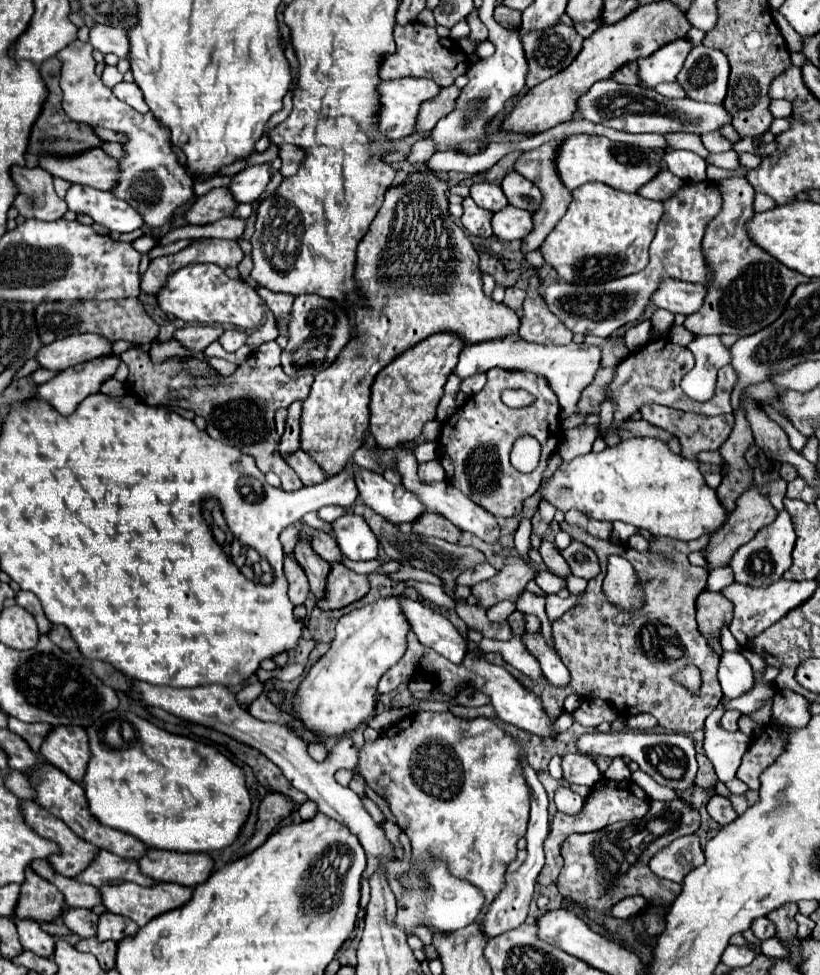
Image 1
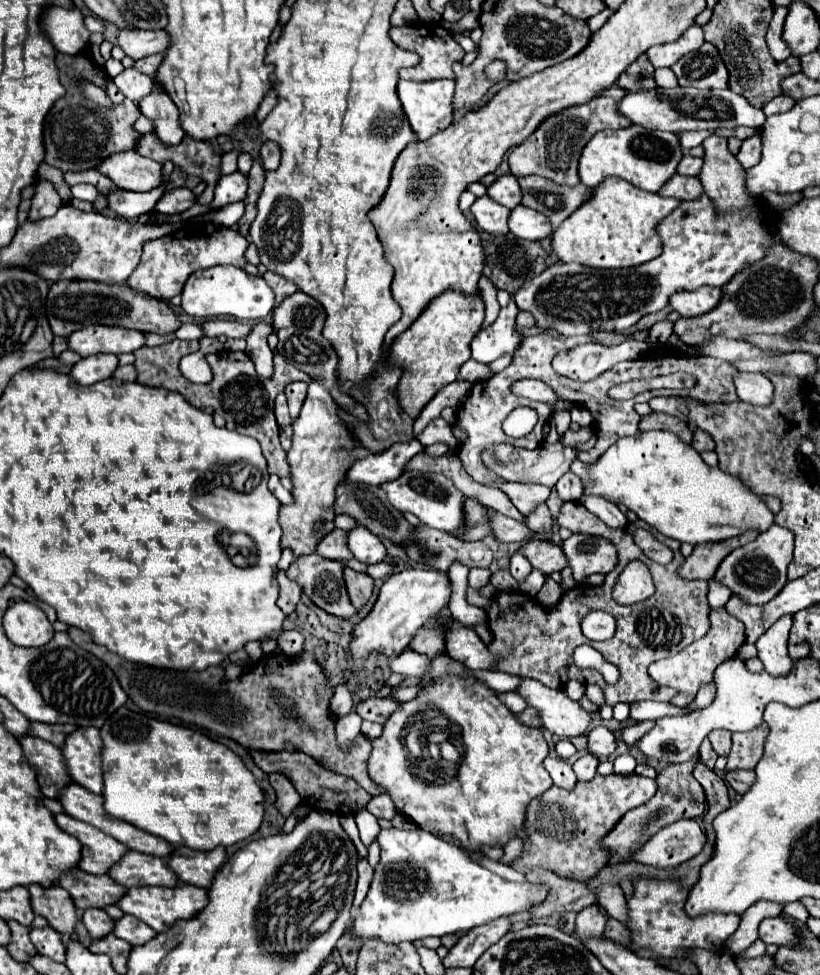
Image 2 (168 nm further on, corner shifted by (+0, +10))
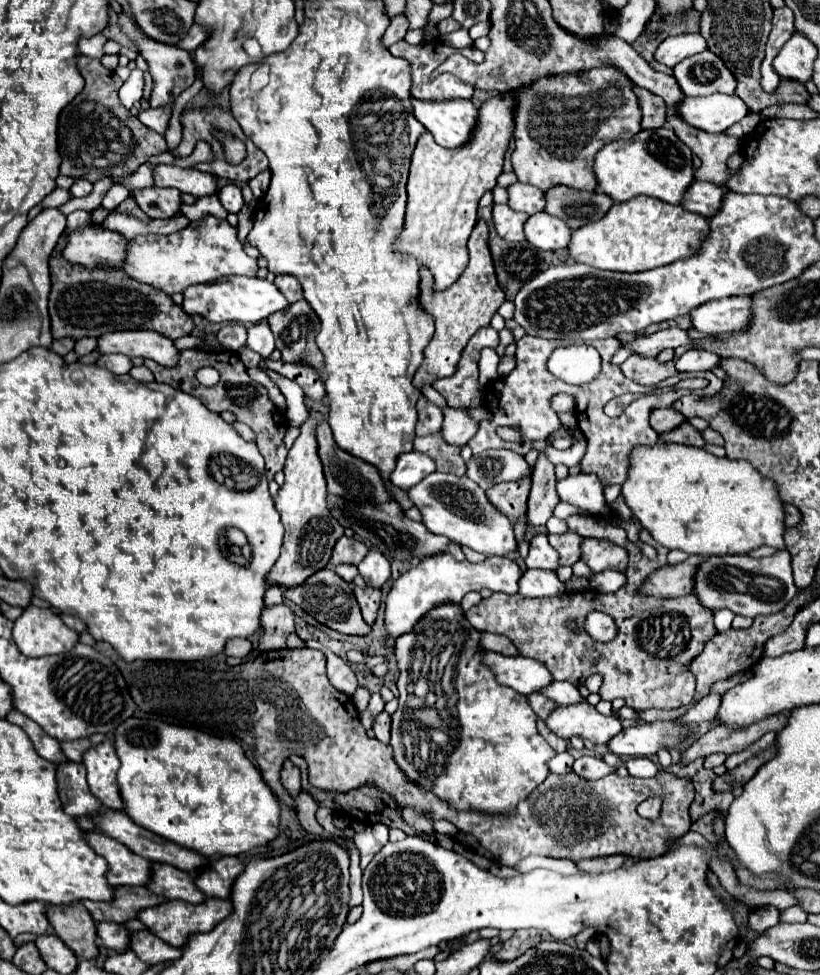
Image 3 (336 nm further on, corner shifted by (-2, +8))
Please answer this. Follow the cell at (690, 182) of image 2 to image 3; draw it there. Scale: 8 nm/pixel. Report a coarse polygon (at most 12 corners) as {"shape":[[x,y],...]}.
{"shape":[[695,180],[681,206],[709,218],[725,186]]}

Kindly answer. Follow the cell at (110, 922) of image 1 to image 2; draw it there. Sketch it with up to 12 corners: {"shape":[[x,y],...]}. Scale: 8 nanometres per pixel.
{"shape":[[135,916],[115,920],[117,938],[133,946],[149,942],[157,932]]}

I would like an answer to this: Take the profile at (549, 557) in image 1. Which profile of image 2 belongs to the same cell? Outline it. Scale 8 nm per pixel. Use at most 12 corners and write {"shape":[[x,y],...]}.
{"shape":[[545,504],[527,516],[527,526],[539,536],[553,530],[553,518]]}

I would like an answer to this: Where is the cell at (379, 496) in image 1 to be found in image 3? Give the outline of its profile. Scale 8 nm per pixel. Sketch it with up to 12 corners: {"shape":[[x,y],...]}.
{"shape":[[467,476],[409,490],[433,534],[485,556],[517,550],[509,518]]}

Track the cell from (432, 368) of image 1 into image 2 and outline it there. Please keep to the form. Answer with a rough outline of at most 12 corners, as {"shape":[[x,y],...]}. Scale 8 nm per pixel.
{"shape":[[447,290],[395,338],[413,420],[471,358],[485,306]]}

